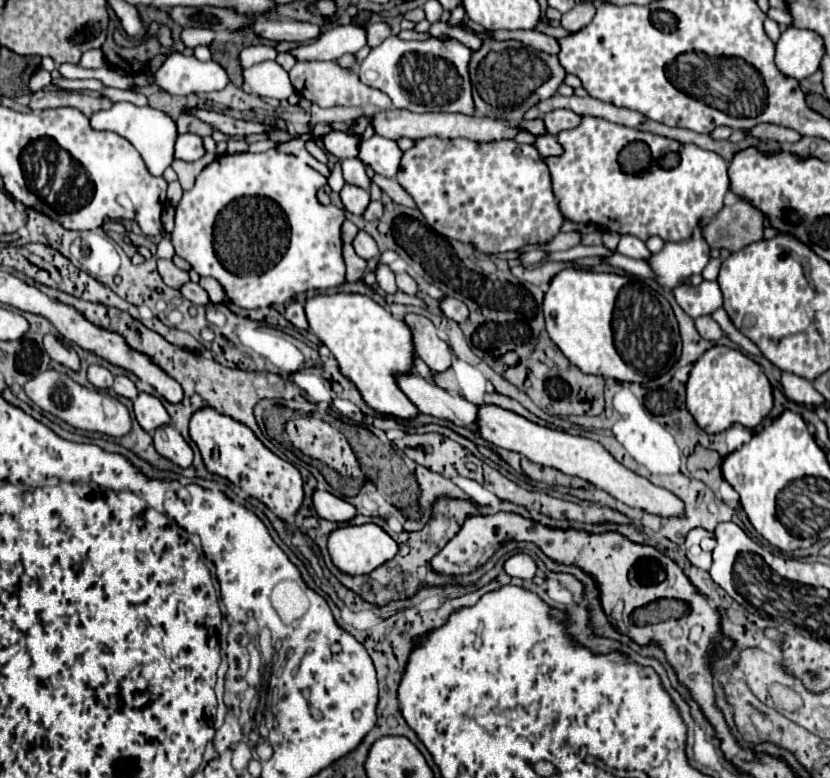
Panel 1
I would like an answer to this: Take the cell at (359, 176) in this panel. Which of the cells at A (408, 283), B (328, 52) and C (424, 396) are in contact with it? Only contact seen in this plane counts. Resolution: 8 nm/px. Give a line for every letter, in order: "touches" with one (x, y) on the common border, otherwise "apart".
A: apart
B: apart
C: apart

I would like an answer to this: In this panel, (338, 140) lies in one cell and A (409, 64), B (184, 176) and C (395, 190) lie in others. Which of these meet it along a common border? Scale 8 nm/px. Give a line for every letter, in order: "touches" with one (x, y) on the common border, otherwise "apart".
A: apart
B: apart
C: apart

